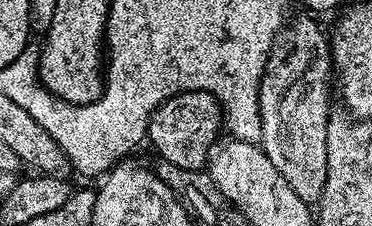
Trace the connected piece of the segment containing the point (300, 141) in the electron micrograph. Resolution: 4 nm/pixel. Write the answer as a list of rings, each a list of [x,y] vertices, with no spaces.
[[[294,16],[288,22],[286,28],[281,30],[281,36],[273,45],[273,50],[269,53],[269,58],[265,64],[265,70],[261,76],[261,86],[259,87],[259,115],[261,116],[261,150],[267,155],[267,159],[271,159],[271,163],[275,163],[275,171],[279,171],[279,175],[283,175],[283,179],[287,179],[287,183],[291,183],[291,191],[295,191],[295,195],[299,195],[299,199],[303,199],[308,203],[317,203],[321,198],[323,187],[327,183],[327,123],[331,112],[331,104],[329,105],[329,85],[331,89],[331,74],[333,73],[333,50],[331,48],[330,38],[324,33],[315,22],[309,17]]]

